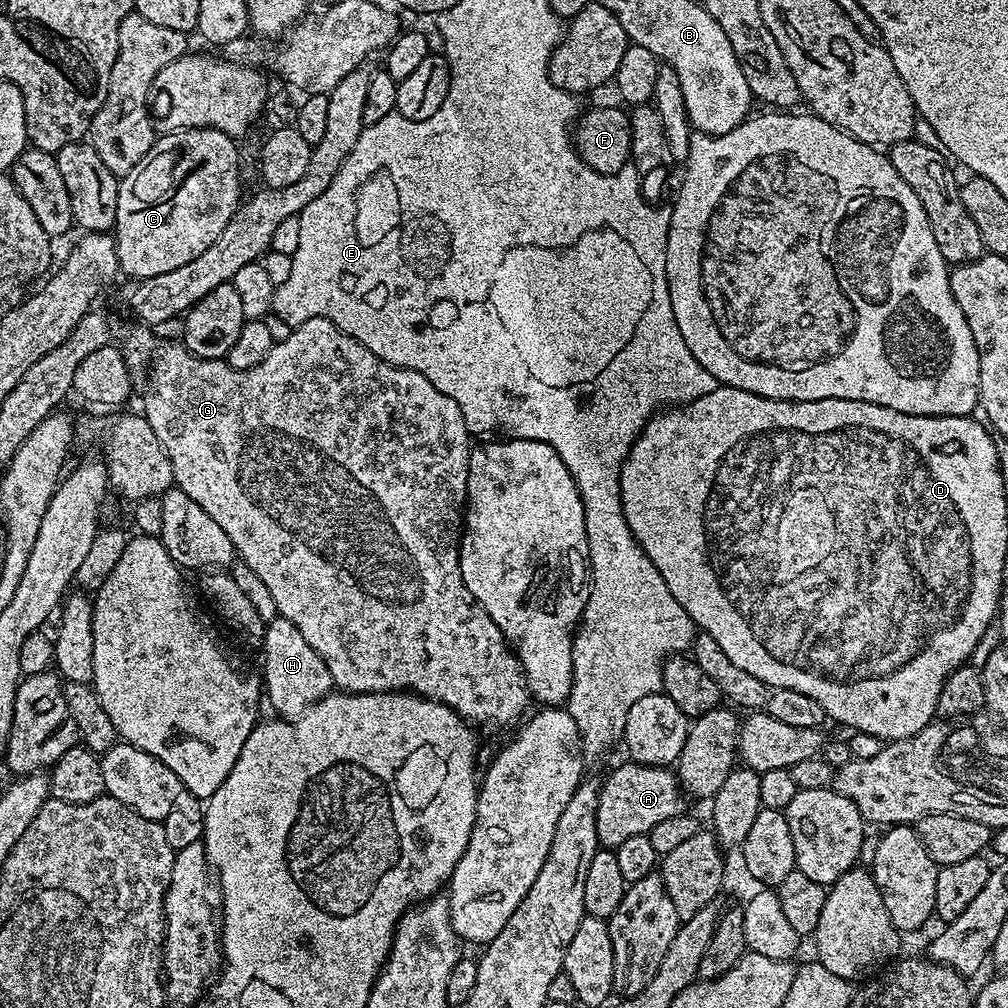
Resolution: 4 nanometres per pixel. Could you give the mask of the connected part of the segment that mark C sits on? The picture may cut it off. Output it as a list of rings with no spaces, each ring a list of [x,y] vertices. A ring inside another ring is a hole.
[[[185,128],[183,132],[170,132],[161,135],[153,144],[152,149],[142,158],[142,162],[134,170],[127,172],[120,180],[118,190],[118,218],[114,229],[114,239],[116,241],[116,253],[118,254],[118,268],[132,280],[142,278],[154,278],[154,274],[167,274],[170,270],[178,270],[178,266],[186,266],[186,262],[194,262],[198,254],[214,246],[226,230],[230,218],[234,218],[236,209],[242,203],[240,196],[240,152],[236,149],[237,141],[233,137],[227,136],[224,132],[219,132],[213,128]]]

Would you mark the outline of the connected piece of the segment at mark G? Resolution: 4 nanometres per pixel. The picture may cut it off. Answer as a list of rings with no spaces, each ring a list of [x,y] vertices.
[[[310,318],[310,322],[295,325],[290,338],[286,338],[285,341],[280,343],[273,343],[270,354],[266,354],[266,358],[262,362],[258,362],[258,366],[246,370],[238,370],[234,366],[230,366],[227,359],[207,360],[206,358],[198,358],[180,342],[160,344],[159,338],[152,333],[155,331],[151,327],[136,327],[140,328],[129,330],[128,337],[125,338],[124,344],[122,343],[122,351],[125,360],[128,361],[128,367],[133,370],[139,370],[139,368],[146,367],[147,364],[152,364],[148,368],[148,392],[152,396],[145,398],[142,414],[150,422],[150,430],[154,430],[154,434],[158,434],[158,442],[162,442],[162,446],[170,458],[175,487],[181,488],[186,494],[190,494],[190,498],[194,498],[194,502],[198,502],[198,506],[202,506],[202,510],[206,510],[206,514],[210,514],[210,518],[214,518],[214,522],[218,522],[218,526],[222,526],[222,530],[226,530],[235,555],[252,572],[258,574],[262,578],[262,582],[269,587],[270,598],[274,598],[277,613],[286,617],[290,622],[294,622],[294,626],[298,626],[298,630],[302,630],[302,638],[306,638],[306,642],[310,642],[310,646],[314,646],[314,650],[318,650],[320,657],[327,662],[333,685],[344,694],[411,690],[415,695],[440,701],[441,704],[452,708],[459,716],[464,717],[465,720],[476,726],[479,726],[479,724],[508,724],[511,720],[516,719],[519,721],[525,715],[524,707],[530,704],[530,693],[528,683],[524,677],[524,668],[520,665],[520,659],[518,659],[516,653],[506,643],[502,630],[498,630],[498,626],[494,626],[494,618],[490,618],[490,614],[486,614],[484,607],[474,598],[474,594],[470,594],[470,590],[466,590],[466,586],[462,582],[460,537],[462,535],[462,525],[466,520],[468,453],[470,451],[468,439],[470,439],[470,433],[464,421],[462,410],[458,410],[458,402],[454,402],[454,398],[444,396],[434,386],[430,386],[430,382],[426,382],[426,378],[422,378],[422,374],[418,374],[409,368],[399,368],[385,360],[379,360],[374,354],[370,354],[370,350],[366,350],[366,346],[362,346],[362,342],[350,338],[345,332],[338,330],[338,326],[334,326],[334,322],[330,322],[326,318]]]

